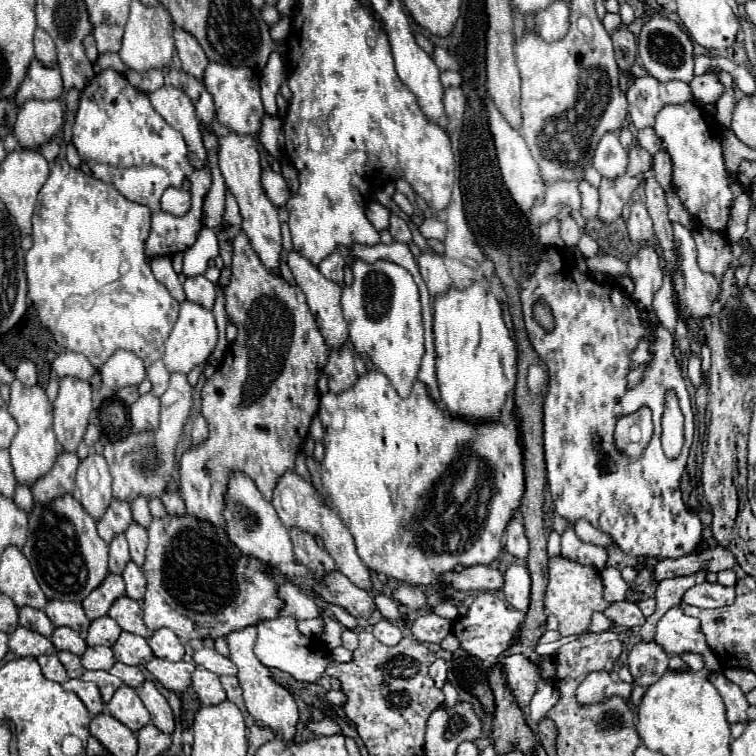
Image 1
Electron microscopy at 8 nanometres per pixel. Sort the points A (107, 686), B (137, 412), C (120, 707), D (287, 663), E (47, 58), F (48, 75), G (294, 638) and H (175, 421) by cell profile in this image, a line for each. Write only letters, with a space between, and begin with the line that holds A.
A
B
C
D G
E
F
H

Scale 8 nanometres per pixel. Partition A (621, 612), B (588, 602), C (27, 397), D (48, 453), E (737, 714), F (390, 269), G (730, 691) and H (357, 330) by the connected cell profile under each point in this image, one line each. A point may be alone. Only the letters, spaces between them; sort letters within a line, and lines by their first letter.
A
B
C D
E G
F H

